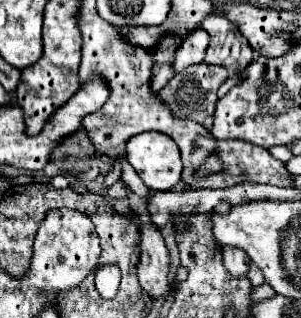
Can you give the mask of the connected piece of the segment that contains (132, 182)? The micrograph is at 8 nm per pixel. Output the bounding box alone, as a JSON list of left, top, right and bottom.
[121,159,149,201]

